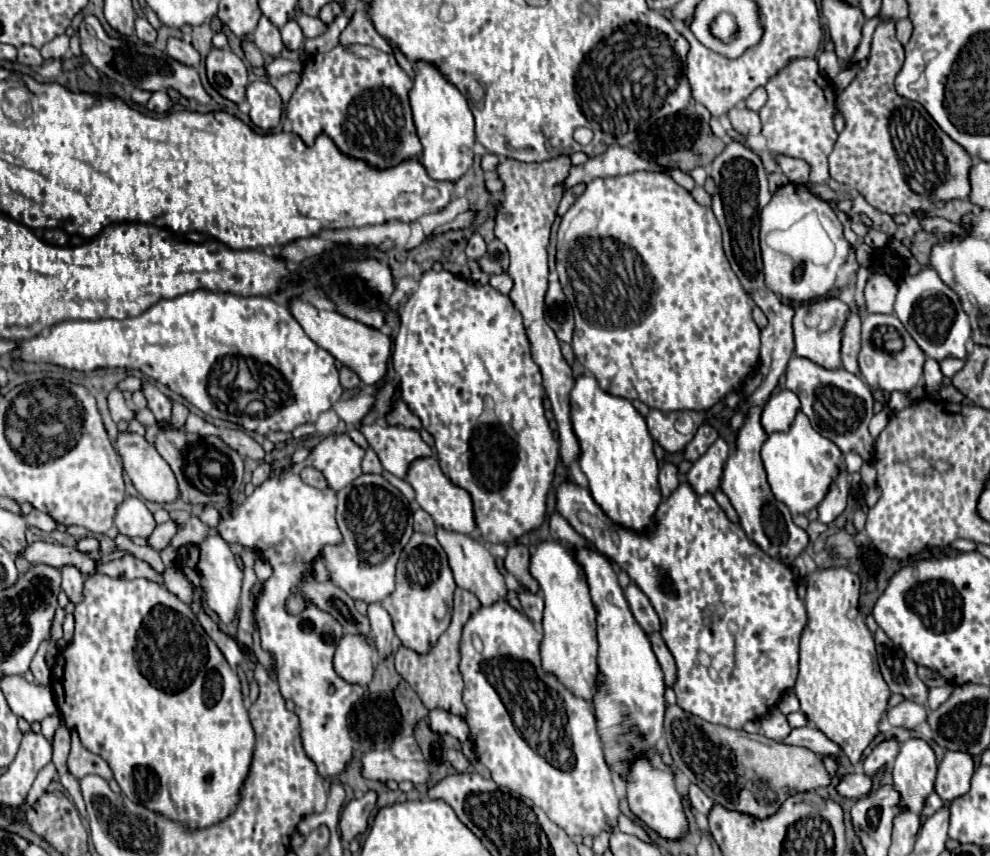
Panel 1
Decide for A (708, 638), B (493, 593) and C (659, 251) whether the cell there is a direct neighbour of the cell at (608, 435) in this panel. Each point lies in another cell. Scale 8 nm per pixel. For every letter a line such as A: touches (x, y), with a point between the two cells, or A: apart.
A: touches (618, 524)
B: apart
C: touches (605, 391)

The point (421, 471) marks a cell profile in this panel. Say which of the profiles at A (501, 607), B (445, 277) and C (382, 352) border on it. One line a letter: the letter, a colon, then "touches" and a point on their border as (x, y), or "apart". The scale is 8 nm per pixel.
A: apart
B: touches (460, 487)
C: apart

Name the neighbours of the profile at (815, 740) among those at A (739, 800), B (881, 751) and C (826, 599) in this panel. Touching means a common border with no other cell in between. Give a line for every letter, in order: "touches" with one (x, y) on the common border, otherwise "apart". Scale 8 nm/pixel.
A: touches (800, 746)
B: apart
C: touches (826, 736)

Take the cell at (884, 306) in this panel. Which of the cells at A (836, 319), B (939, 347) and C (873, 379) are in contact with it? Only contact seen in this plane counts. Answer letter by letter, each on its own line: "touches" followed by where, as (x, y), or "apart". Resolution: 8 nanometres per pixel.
A: apart
B: touches (895, 295)
C: touches (879, 313)

